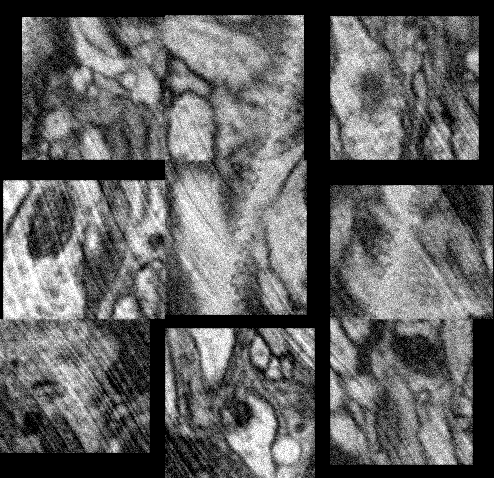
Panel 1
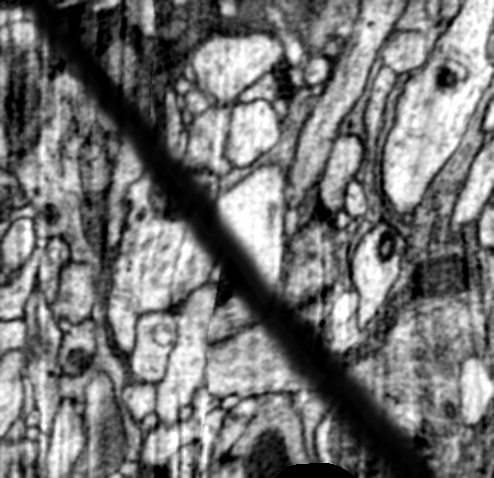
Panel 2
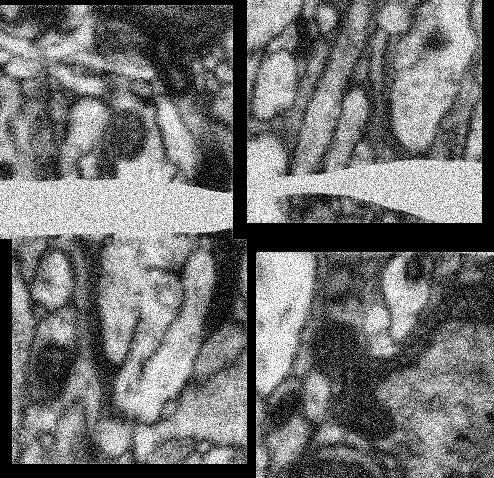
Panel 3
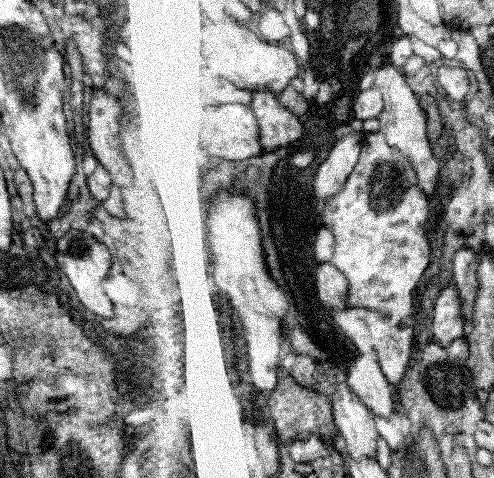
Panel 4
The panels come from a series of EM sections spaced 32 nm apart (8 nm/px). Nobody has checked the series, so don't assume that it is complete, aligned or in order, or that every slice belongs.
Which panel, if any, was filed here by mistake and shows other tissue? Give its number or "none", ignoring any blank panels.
none

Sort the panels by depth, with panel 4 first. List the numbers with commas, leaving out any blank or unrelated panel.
4, 1, 3, 2

